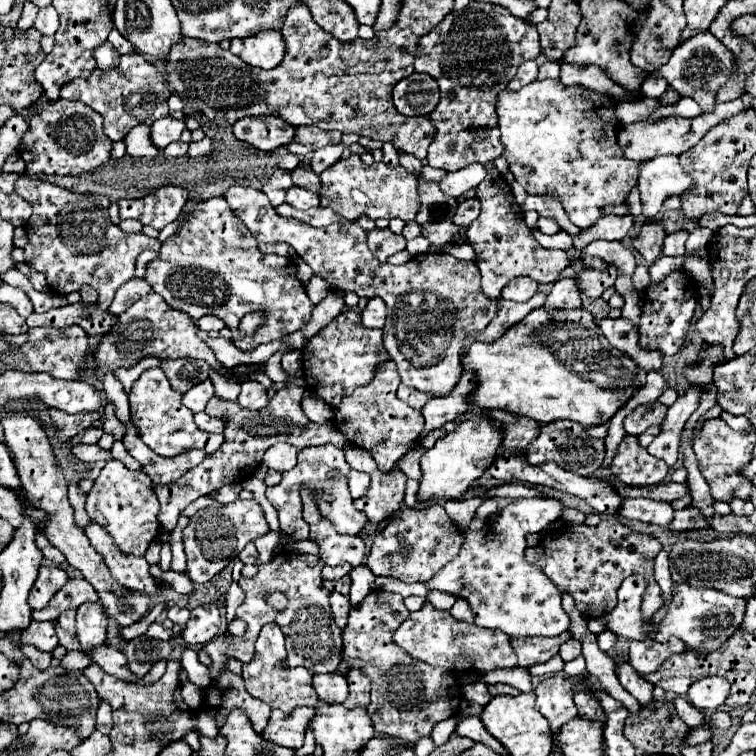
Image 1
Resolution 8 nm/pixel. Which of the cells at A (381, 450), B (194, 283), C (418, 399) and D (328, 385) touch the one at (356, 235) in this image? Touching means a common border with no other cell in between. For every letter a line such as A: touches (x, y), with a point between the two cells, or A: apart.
A: touches (397, 370)
B: touches (240, 219)
C: touches (417, 389)
D: touches (385, 345)

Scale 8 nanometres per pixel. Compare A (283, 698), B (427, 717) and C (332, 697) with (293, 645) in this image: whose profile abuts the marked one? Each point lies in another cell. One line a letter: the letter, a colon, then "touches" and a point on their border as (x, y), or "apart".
A: touches (260, 632)
B: touches (341, 644)
C: touches (324, 672)

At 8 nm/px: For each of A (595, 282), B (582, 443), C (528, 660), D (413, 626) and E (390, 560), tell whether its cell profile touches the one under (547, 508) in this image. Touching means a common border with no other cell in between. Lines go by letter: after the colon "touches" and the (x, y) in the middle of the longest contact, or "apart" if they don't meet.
A: apart
B: apart
C: touches (535, 636)
D: touches (493, 630)
E: touches (449, 561)

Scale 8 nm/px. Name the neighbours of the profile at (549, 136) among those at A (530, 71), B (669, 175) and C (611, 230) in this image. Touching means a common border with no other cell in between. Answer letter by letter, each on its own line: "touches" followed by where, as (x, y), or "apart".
A: touches (521, 87)
B: touches (638, 174)
C: touches (601, 218)

